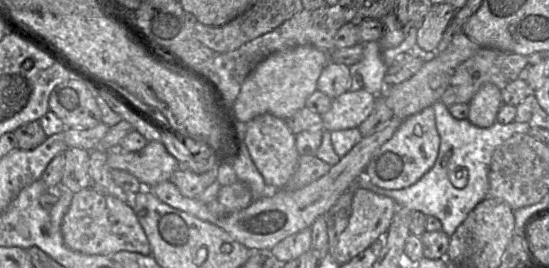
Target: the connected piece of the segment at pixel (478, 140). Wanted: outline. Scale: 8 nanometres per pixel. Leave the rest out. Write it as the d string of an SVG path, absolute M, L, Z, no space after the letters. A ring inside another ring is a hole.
M441 101L434 103L436 129L440 136L440 147L434 166L416 183L404 189L383 189L373 185L365 174L357 180L356 186L366 188L379 195L392 198L400 207L434 216L442 224L449 238L466 219L478 203L488 197L488 172L492 154L497 146L516 133L528 133L529 123L515 120L502 124L496 121L491 127L481 128L473 125L467 118L454 118Z

